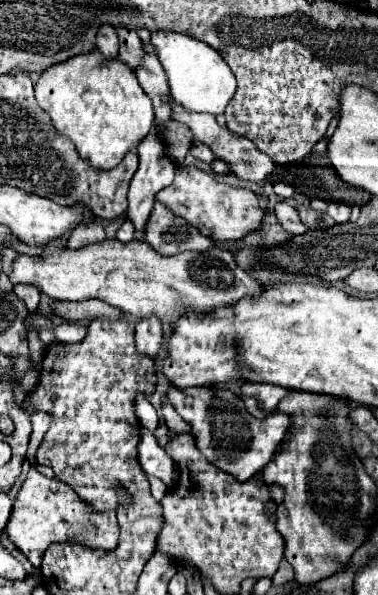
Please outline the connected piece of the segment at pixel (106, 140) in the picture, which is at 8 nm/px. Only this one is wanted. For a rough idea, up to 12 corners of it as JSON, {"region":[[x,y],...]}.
{"region":[[97,50],[35,98],[79,156],[115,168],[155,124],[135,72]]}

